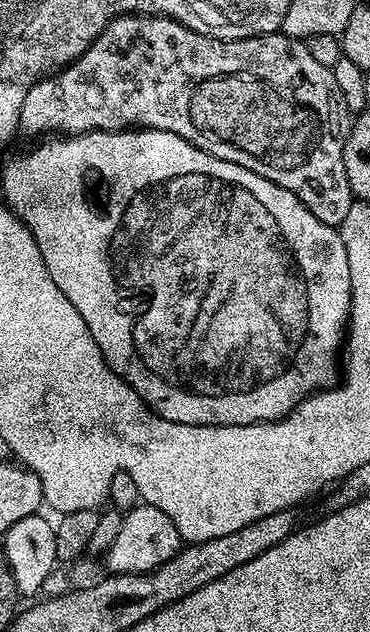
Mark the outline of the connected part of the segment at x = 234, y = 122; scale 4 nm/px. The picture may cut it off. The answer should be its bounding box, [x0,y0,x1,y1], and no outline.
[19,16,353,226]

